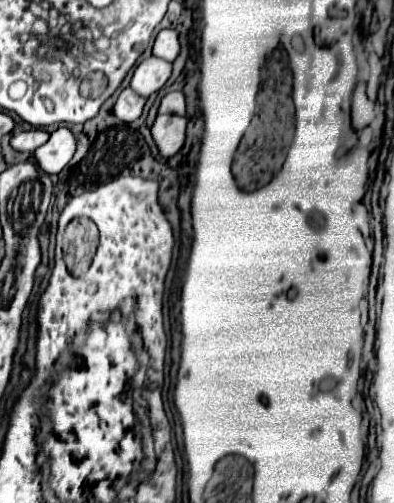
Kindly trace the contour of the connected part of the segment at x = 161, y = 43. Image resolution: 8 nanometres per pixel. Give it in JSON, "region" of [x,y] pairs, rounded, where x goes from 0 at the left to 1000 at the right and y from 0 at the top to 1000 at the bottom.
{"region":[[[411,58],[386,89],[386,109],[406,113],[416,121],[442,121],[447,109],[457,101],[457,85],[452,85],[452,66],[437,58]]]}

